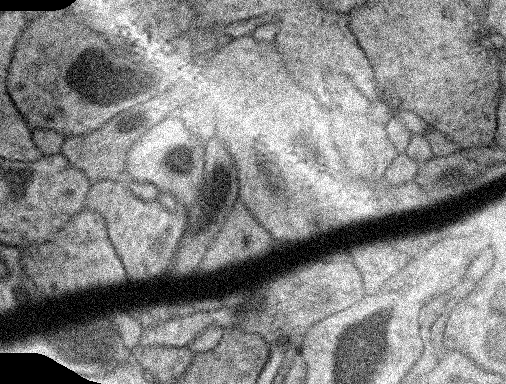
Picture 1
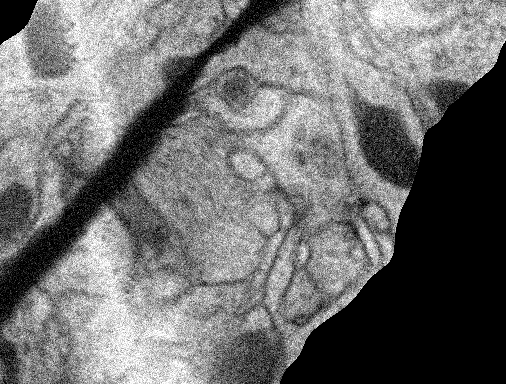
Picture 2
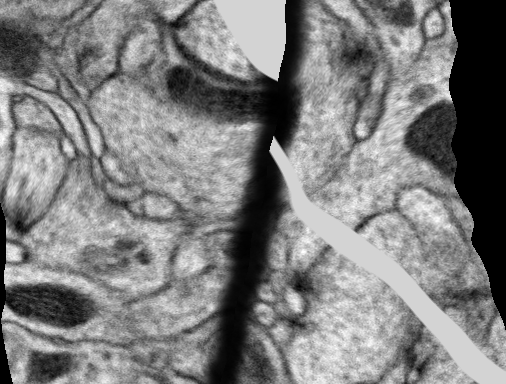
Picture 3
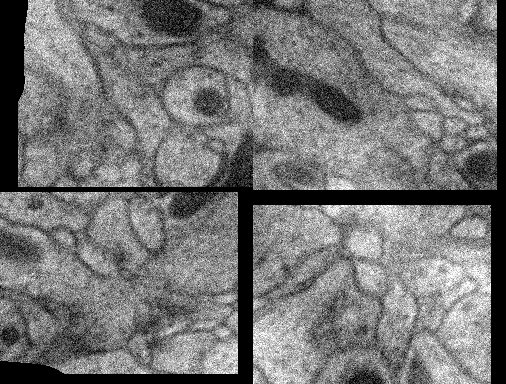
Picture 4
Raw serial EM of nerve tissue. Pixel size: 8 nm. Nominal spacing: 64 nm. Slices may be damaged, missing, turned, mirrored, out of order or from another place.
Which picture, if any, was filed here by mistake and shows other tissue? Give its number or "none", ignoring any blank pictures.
none

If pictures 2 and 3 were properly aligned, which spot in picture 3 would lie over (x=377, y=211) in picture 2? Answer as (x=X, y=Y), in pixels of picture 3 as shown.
(x=10, y=257)

